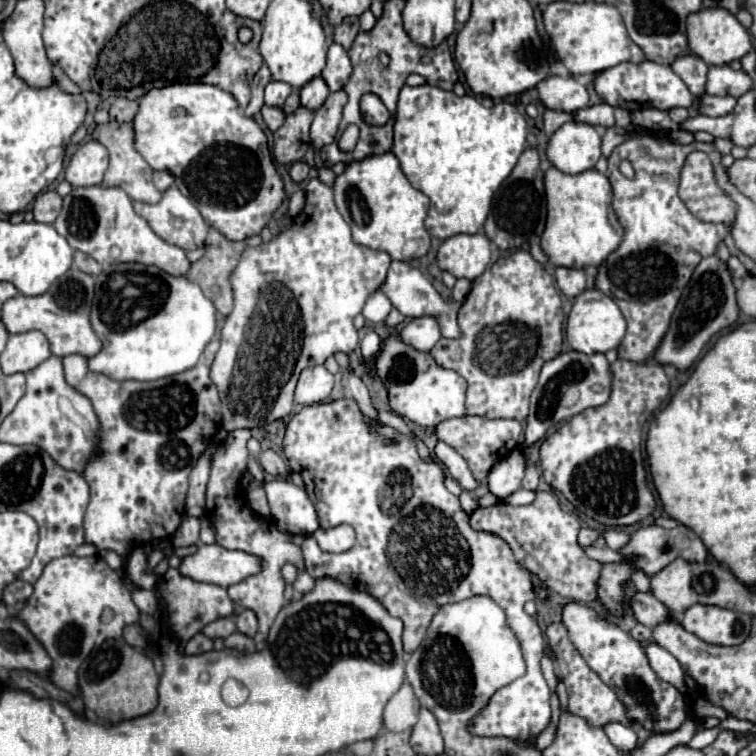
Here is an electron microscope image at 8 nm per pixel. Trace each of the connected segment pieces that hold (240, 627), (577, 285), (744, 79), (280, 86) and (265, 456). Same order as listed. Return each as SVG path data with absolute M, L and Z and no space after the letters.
M243 610L239 616L235 616L235 626L237 626L237 632L245 636L253 638L257 634L257 618L251 610Z
M559 266L559 268L555 268L555 278L557 278L559 290L569 298L575 298L585 288L585 272L583 270Z
M711 66L709 74L707 74L707 94L717 94L717 96L727 96L733 94L735 98L739 98L741 94L745 94L751 88L751 78L741 70L735 72L729 66Z
M269 82L267 88L265 88L265 104L273 106L273 108L279 108L279 106L283 106L289 92L291 92L289 84L285 84L285 82Z
M263 450L261 454L259 454L259 464L263 466L263 470L265 472L269 472L271 476L279 476L279 474L283 474L285 472L285 468L287 468L287 464L285 464L285 460L275 452L275 450Z

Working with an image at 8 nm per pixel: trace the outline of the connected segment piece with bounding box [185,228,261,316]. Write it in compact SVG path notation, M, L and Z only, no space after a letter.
M211 228L209 230L209 236L207 236L207 244L205 244L205 254L203 258L199 258L195 264L191 264L189 272L187 272L187 280L199 284L203 288L203 294L215 304L217 312L227 316L233 308L233 298L231 298L231 286L229 286L229 274L233 272L233 268L237 266L239 258L241 258L241 252L245 246L259 246L261 244L261 236L251 236L247 240L241 240L241 242L235 242L235 240L227 240L217 228Z

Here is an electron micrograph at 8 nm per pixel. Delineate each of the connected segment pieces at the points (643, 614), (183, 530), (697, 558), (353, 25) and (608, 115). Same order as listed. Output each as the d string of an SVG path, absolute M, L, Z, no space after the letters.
M635 592L629 606L633 610L635 620L649 628L655 628L667 618L667 608L651 592Z
M183 518L183 524L175 530L171 542L177 548L187 548L199 540L199 518Z
M643 526L639 528L633 536L631 536L631 542L621 548L623 554L633 554L635 560L637 560L637 566L647 572L647 576L653 576L657 574L661 568L665 568L667 564L671 564L671 560L675 558L683 558L687 562L703 562L707 560L707 550L703 546L703 542L697 538L697 534L693 530L689 530L689 542L687 542L687 526L677 526L673 530L667 530L667 528L661 528L661 526Z
M345 18L337 28L335 28L335 34L333 34L333 40L337 44L341 44L345 50L351 48L355 36L359 32L359 18Z
M597 104L597 106L583 108L581 112L575 114L575 120L579 120L579 122L589 122L589 124L601 124L601 126L605 126L605 128L609 128L609 126L615 124L613 108L611 108L609 104Z

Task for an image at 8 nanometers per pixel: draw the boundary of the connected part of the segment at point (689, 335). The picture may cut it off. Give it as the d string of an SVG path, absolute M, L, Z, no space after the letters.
M715 254L703 258L683 290L683 296L671 320L671 328L655 352L655 362L673 364L679 370L687 370L699 358L703 346L711 340L711 336L735 324L737 316L739 310L735 302L735 286L731 282L727 264Z

